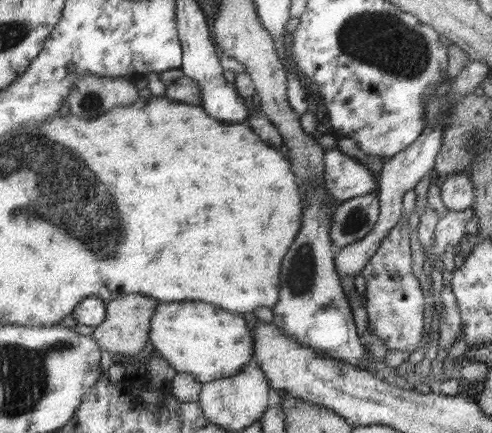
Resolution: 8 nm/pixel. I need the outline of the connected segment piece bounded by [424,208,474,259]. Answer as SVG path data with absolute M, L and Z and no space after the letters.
M472 208L464 211L447 211L445 216L438 220L436 230L434 230L435 245L433 248L425 249L426 257L439 257L458 246L465 235L466 224L474 214Z

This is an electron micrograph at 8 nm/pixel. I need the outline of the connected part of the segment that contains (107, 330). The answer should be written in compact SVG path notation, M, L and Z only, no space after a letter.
M130 294L108 301L108 320L94 327L91 334L111 356L120 354L125 360L128 356L137 356L148 342L152 316L160 302L142 294Z

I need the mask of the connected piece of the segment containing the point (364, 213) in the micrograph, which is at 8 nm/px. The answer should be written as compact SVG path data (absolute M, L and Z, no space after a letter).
M376 193L356 196L338 204L329 235L335 249L363 240L377 224L379 200Z

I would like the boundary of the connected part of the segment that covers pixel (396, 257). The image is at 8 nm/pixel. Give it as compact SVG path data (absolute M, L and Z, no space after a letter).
M405 214L401 222L392 228L392 231L385 236L379 245L373 258L366 263L360 275L366 279L365 304L368 312L369 328L388 347L388 350L412 353L418 349L420 338L424 334L424 292L420 288L418 278L412 274L412 252L410 252L410 240L408 240L408 220Z

